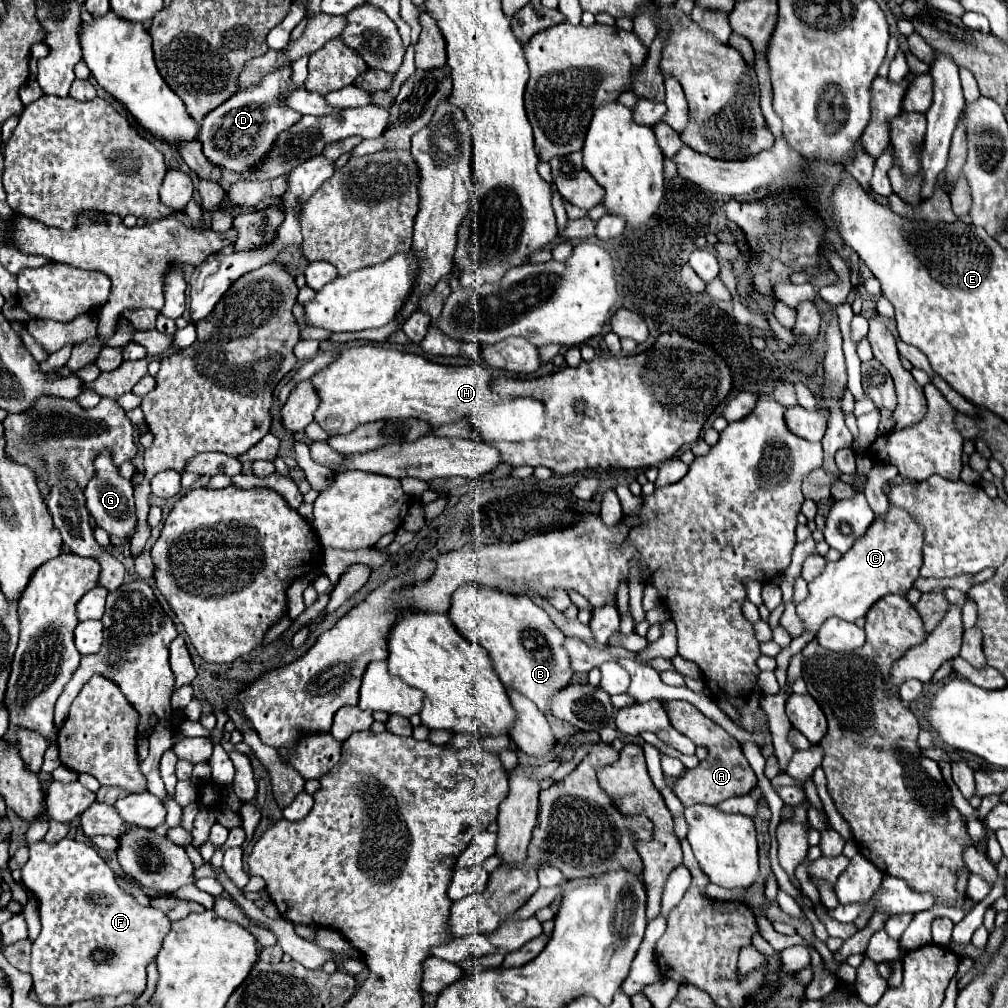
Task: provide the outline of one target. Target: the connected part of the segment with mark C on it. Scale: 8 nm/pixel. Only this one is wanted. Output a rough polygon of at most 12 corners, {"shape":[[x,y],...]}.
{"shape":[[892,507],[808,583],[804,631],[856,621],[920,577],[922,527]]}

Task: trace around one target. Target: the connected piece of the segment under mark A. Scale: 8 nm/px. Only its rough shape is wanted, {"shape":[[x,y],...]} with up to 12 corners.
{"shape":[[668,701],[676,731],[708,757],[674,793],[718,805],[756,787],[740,743],[688,701]]}

